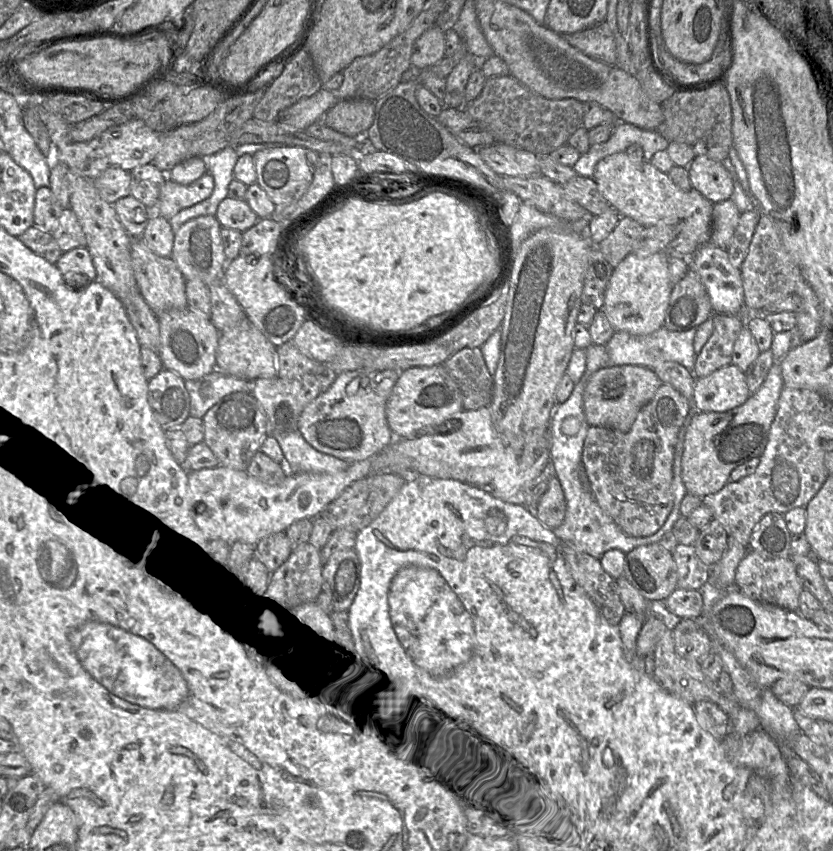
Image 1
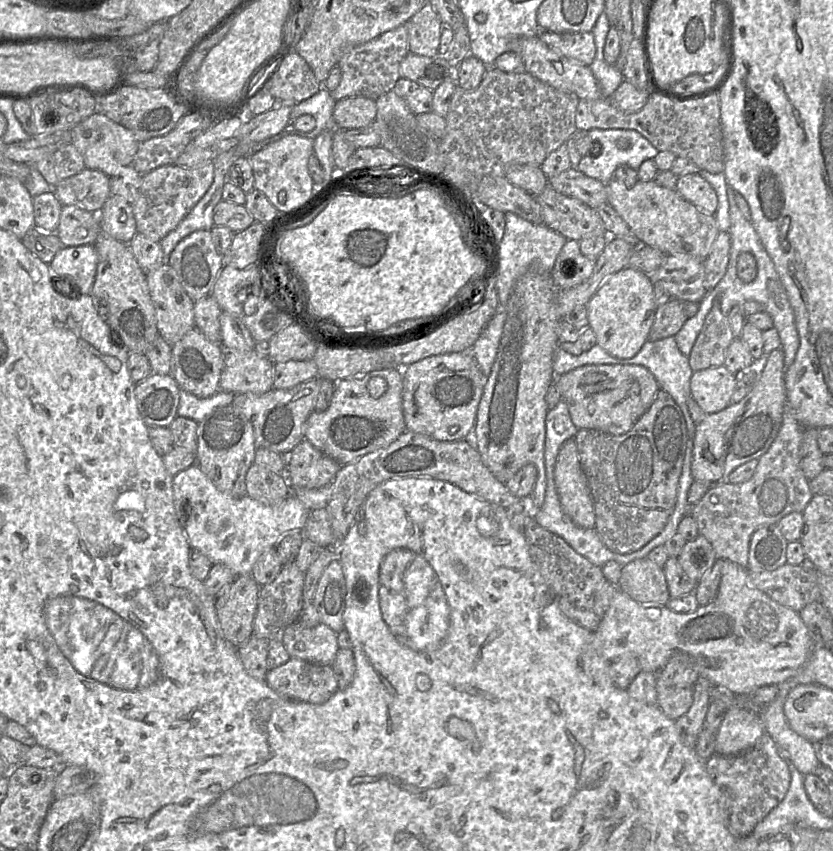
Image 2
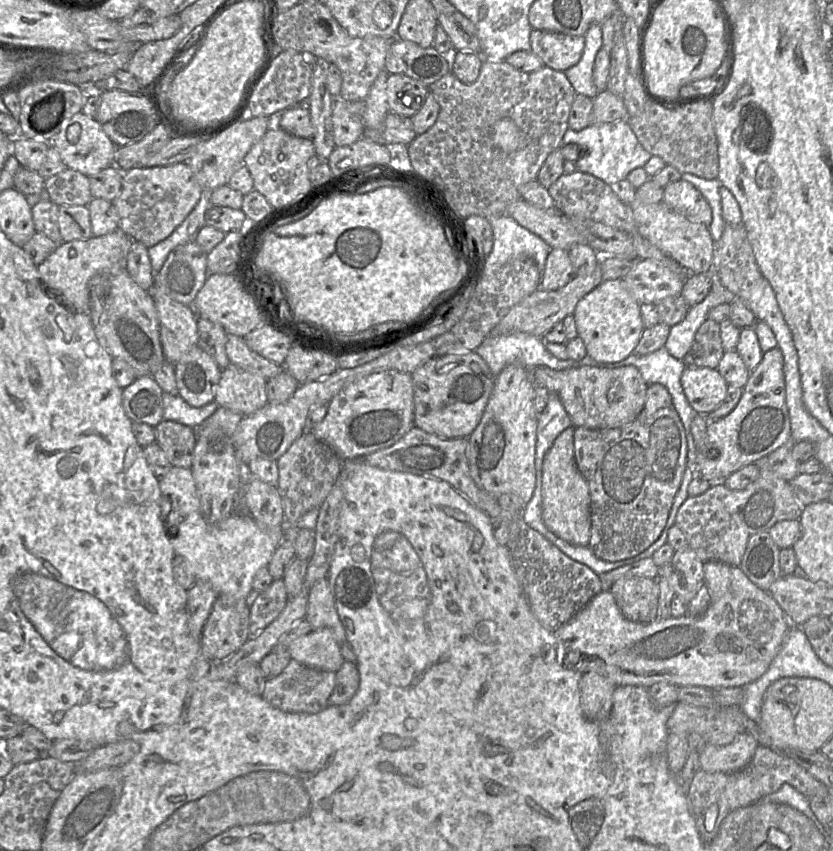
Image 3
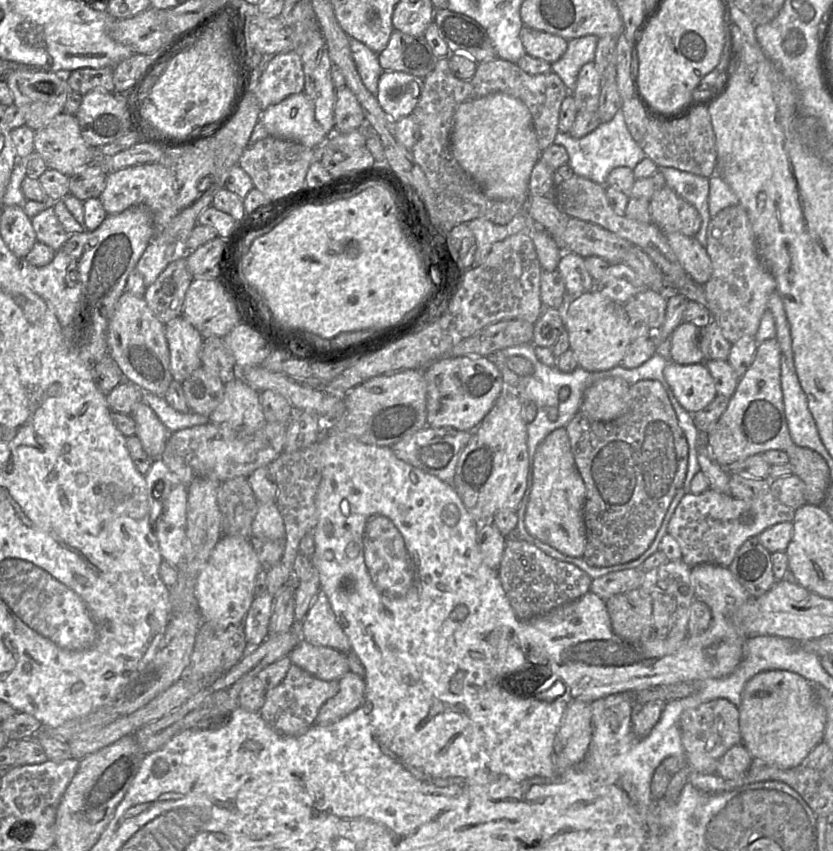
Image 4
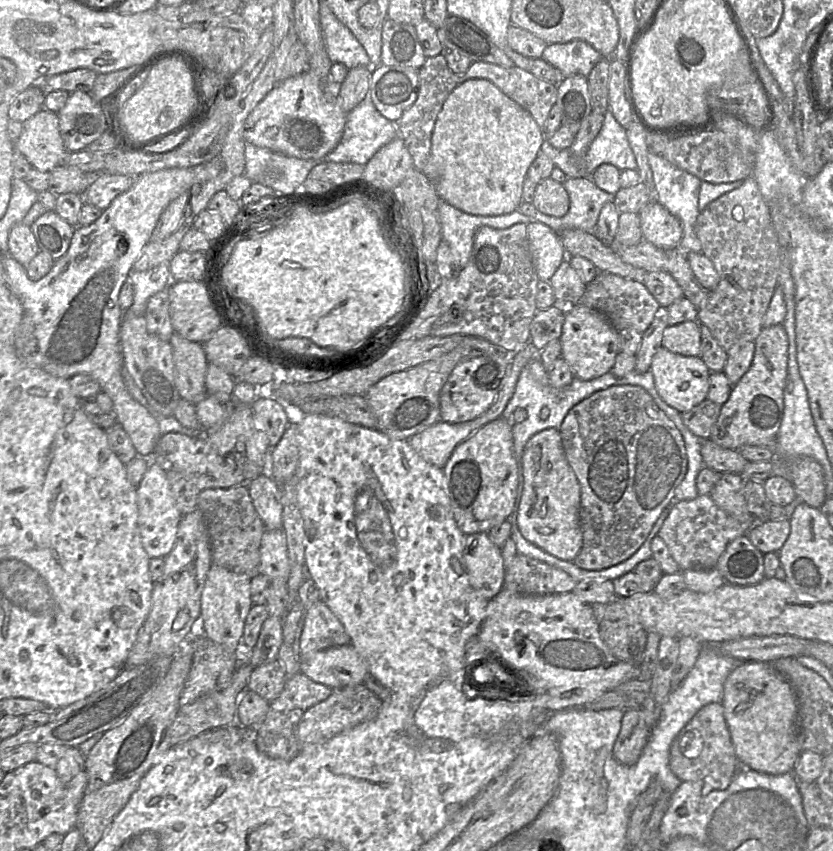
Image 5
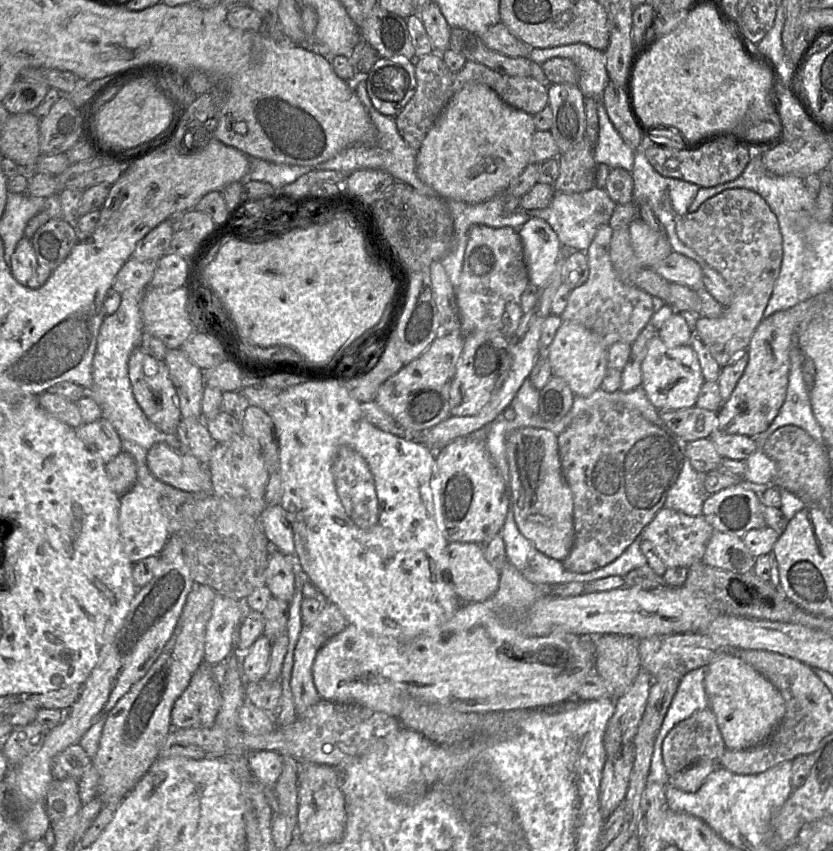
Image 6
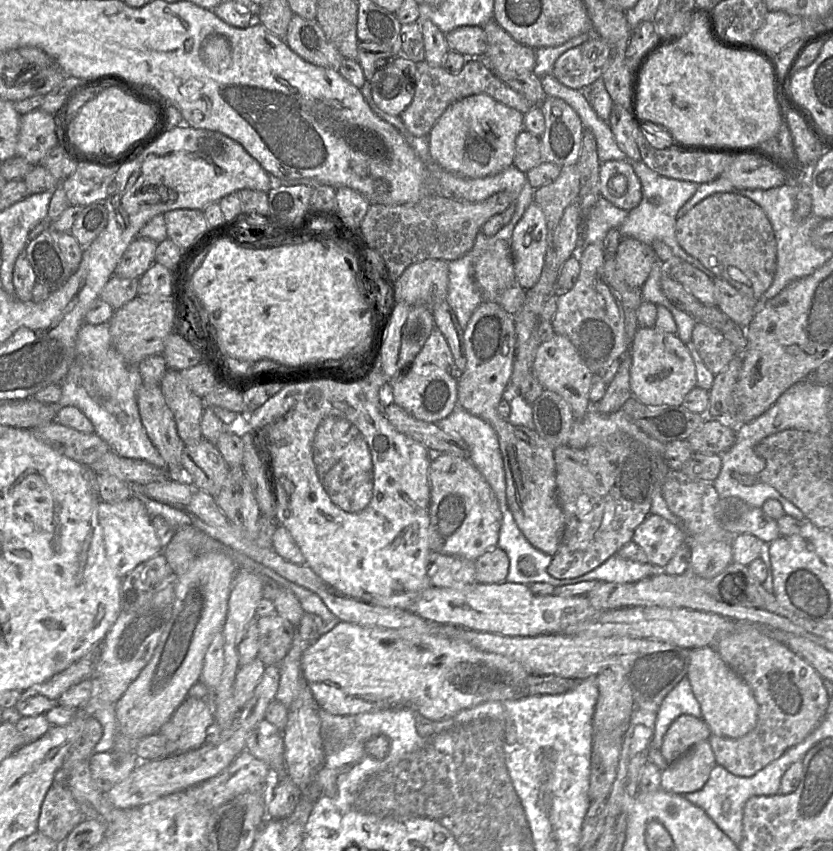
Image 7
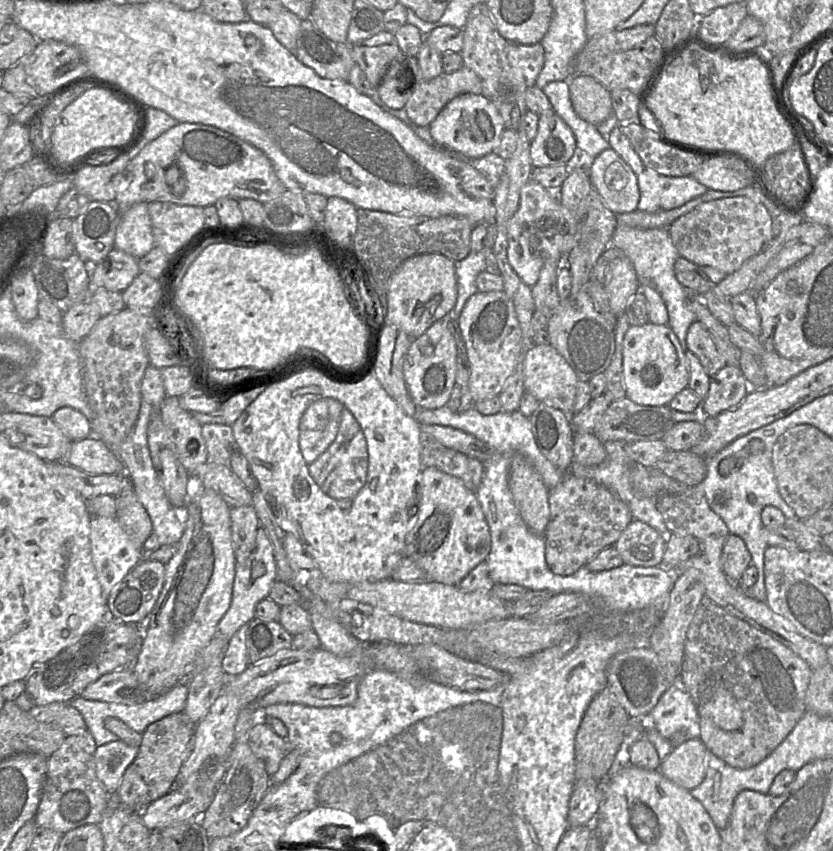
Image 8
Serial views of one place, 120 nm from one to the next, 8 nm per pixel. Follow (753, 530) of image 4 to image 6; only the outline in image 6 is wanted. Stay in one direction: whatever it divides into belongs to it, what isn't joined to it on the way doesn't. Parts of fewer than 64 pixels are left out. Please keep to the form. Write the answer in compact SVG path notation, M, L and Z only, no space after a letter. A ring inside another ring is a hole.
M663 508L643 529L640 536L654 545L658 557L668 568L689 568L691 565L703 561L707 543L714 532L715 530L703 515L689 516Z

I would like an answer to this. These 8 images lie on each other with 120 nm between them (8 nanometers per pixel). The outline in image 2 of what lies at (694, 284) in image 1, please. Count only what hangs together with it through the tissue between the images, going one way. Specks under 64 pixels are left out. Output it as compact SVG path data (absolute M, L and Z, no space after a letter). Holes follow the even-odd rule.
M679 300L668 301L658 307L654 323L649 332L648 341L674 337L687 320L683 302Z

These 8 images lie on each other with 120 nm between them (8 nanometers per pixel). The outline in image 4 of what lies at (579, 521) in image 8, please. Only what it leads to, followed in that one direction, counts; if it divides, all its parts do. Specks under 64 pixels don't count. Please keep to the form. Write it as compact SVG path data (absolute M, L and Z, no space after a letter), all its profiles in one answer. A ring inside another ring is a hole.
M655 380L638 381L631 384L630 394L632 399L631 407L627 413L619 418L608 422L592 421L585 417L582 413L577 412L573 419L565 427L570 440L575 464L586 487L584 522L586 527L587 542L582 559L588 565L598 568L631 562L641 556L648 549L661 526L671 501L673 500L677 491L682 488L688 470L688 442L683 430L679 426L676 413L663 385L659 381Z

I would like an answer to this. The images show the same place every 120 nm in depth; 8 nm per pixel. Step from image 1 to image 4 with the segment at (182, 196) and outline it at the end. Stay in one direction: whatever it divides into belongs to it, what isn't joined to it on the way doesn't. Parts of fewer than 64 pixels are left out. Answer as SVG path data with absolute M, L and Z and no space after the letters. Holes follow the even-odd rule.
M147 163L108 173L105 189L99 199L107 215L119 214L134 205L146 205L152 212L156 236L180 212L177 197L178 183L174 171L159 163Z

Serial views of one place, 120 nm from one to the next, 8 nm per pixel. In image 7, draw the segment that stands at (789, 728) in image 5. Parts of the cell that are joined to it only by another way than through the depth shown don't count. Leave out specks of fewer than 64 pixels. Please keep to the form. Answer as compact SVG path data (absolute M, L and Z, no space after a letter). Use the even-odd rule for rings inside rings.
M713 647L690 650L687 678L700 704L702 718L712 734L720 737L740 738L755 727L758 704L750 687L724 662Z

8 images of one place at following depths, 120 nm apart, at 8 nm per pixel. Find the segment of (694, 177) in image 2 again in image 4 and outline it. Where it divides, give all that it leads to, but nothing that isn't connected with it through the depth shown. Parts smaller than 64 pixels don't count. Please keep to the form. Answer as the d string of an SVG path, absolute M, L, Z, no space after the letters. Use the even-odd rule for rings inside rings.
M667 186L652 197L649 208L651 222L664 234L678 232L695 237L700 230L697 209Z

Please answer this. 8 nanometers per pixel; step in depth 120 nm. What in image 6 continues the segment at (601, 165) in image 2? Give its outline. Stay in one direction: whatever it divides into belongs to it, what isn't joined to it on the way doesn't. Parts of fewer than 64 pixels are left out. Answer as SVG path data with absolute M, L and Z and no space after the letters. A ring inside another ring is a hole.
M598 102L599 134L593 149L596 163L606 164L612 168L633 170L635 151L630 148L612 124L605 106Z

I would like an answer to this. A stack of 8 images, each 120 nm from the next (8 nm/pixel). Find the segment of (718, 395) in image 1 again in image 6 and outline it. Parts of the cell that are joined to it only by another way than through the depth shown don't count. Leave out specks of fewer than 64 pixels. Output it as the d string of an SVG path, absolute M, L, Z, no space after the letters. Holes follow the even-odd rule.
M658 335L648 344L641 372L641 386L650 403L658 410L677 410L695 406L705 382L697 355L690 346L667 347Z

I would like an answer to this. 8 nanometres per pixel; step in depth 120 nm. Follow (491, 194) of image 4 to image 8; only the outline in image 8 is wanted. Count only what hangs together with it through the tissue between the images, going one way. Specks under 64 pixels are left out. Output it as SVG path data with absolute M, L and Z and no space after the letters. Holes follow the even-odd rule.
M462 94L452 99L429 125L436 143L470 159L480 158L495 151L505 129L496 106L482 94Z

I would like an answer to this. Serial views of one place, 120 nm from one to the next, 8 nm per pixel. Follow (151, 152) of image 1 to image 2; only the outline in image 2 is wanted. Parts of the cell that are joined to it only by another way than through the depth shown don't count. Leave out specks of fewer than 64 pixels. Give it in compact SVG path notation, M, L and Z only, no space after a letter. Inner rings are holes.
M93 113L71 130L72 144L83 156L85 167L102 171L108 176L119 167L131 165L140 144L130 130L103 113Z

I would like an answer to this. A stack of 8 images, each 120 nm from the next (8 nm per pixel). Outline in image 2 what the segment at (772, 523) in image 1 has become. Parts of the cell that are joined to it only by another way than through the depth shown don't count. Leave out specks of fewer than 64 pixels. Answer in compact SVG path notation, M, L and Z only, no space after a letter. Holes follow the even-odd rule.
M777 524L759 527L750 539L746 569L755 572L778 569L786 563L787 544Z

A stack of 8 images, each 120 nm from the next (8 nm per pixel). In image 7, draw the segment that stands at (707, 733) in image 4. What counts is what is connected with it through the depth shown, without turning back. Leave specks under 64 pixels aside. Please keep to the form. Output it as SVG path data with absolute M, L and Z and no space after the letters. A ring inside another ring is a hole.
M692 715L678 717L665 733L660 749L663 758L672 764L686 754L697 743L712 735L703 718Z

